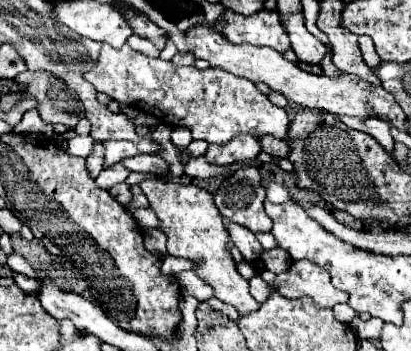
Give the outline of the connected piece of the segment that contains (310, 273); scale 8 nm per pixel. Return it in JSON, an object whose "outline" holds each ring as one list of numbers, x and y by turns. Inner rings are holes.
{"outline":[[301,260,291,264,289,270,277,274,273,290,291,300,311,296,319,308,333,308,335,304,349,300,347,292,337,290,331,284,331,276,323,268]]}

